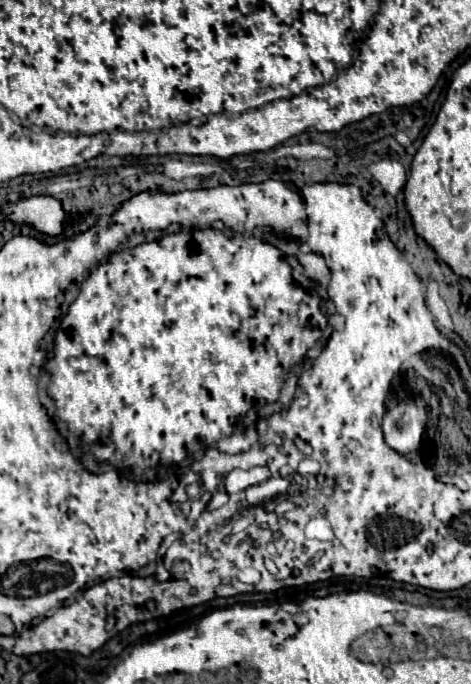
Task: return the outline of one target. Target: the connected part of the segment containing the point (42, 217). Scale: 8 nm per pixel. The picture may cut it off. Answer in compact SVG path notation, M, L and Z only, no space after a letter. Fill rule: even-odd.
M35 196L29 200L21 200L17 204L9 204L5 208L5 214L13 222L33 224L39 232L49 236L59 236L65 228L61 204L49 196Z

